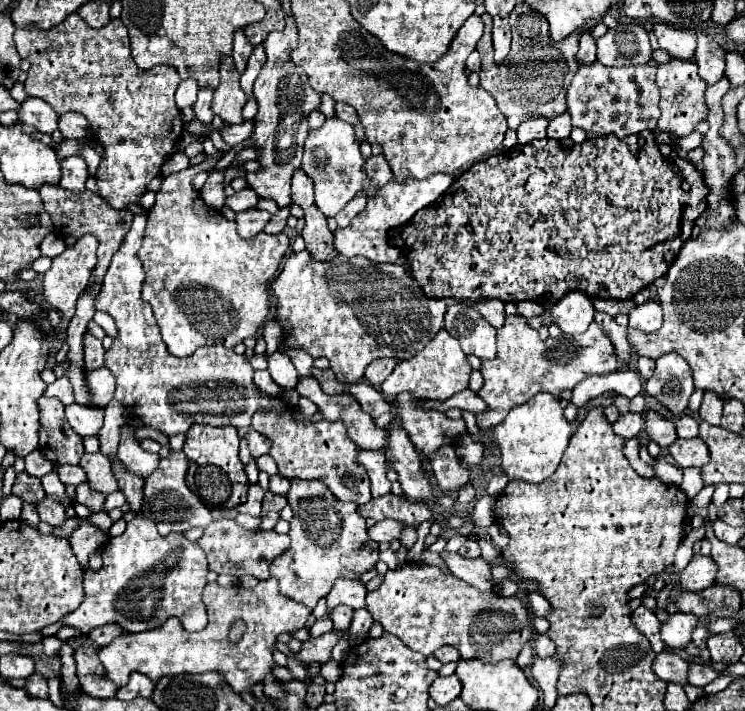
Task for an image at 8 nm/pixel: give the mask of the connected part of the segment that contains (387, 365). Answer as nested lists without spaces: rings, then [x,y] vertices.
[[[375,359],[375,363],[371,363],[365,371],[365,379],[373,383],[373,387],[379,387],[391,375],[397,363],[399,363],[397,359]]]

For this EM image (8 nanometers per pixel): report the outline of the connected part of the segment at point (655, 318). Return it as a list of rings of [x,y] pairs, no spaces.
[[[647,301],[643,305],[637,305],[629,313],[629,327],[635,327],[643,333],[655,333],[663,323],[663,311],[657,301]]]

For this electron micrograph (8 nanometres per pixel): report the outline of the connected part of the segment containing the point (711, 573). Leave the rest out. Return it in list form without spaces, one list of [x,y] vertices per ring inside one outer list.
[[[693,555],[693,559],[689,561],[687,569],[679,573],[679,581],[681,587],[685,591],[703,591],[709,585],[715,583],[715,561],[711,557],[703,557],[703,555]]]

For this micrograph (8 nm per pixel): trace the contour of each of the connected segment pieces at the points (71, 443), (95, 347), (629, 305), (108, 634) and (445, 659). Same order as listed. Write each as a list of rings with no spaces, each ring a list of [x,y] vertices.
[[[41,397],[41,433],[39,433],[39,451],[53,463],[53,471],[61,465],[79,465],[83,457],[83,439],[71,431],[71,425],[65,419],[65,407],[59,399]]]
[[[87,333],[83,339],[83,345],[85,345],[85,369],[95,371],[99,367],[105,367],[105,363],[103,363],[105,349],[99,339],[95,339],[91,333]]]
[[[593,299],[593,305],[597,311],[603,311],[603,313],[609,313],[611,317],[619,315],[619,313],[629,313],[633,307],[635,307],[635,301],[633,299],[627,299],[627,301],[617,301],[617,299]]]
[[[111,623],[111,625],[103,625],[103,627],[93,629],[93,631],[89,633],[89,639],[91,639],[95,645],[103,647],[103,645],[111,643],[113,639],[117,639],[121,633],[123,633],[123,629],[121,629],[119,625],[115,625],[115,623]]]
[[[445,645],[445,647],[439,647],[435,653],[433,653],[441,663],[449,663],[449,661],[459,661],[459,651],[451,645]]]

